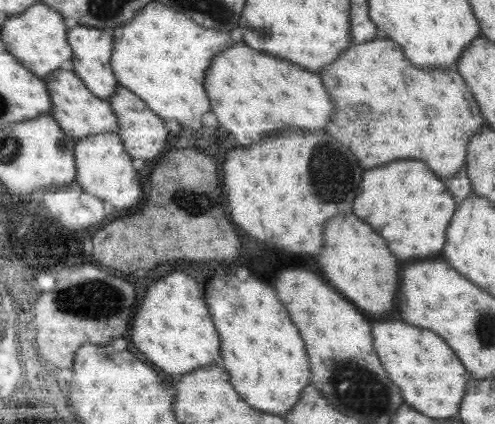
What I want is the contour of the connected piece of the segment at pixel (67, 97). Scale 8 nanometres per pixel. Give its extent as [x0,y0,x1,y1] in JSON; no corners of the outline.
[42,68,118,139]

